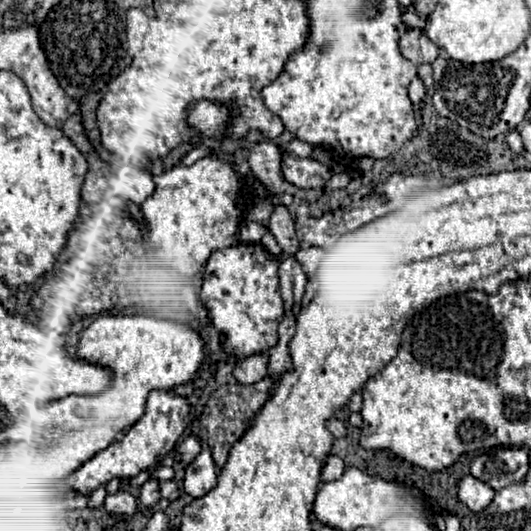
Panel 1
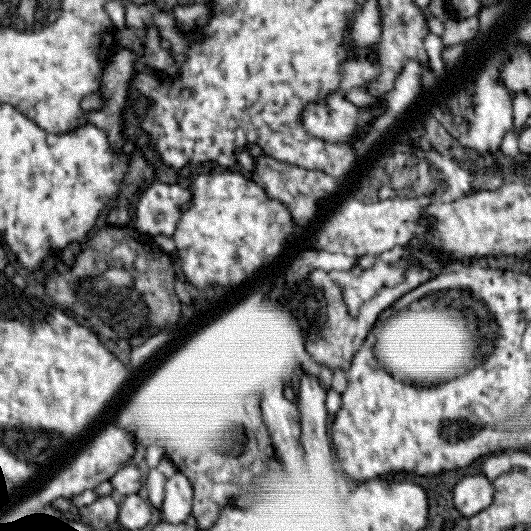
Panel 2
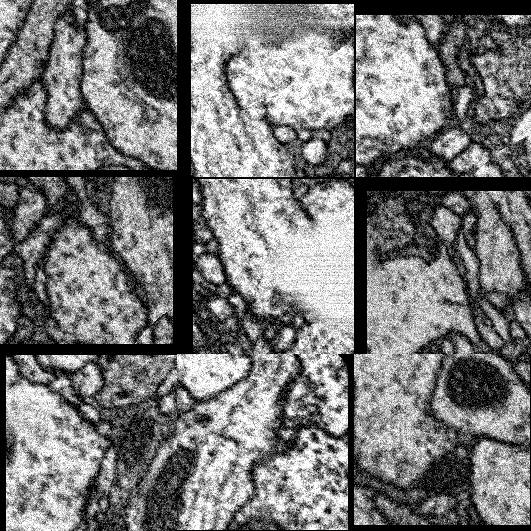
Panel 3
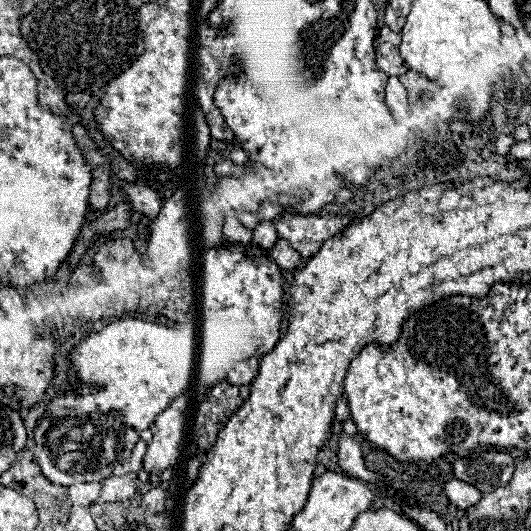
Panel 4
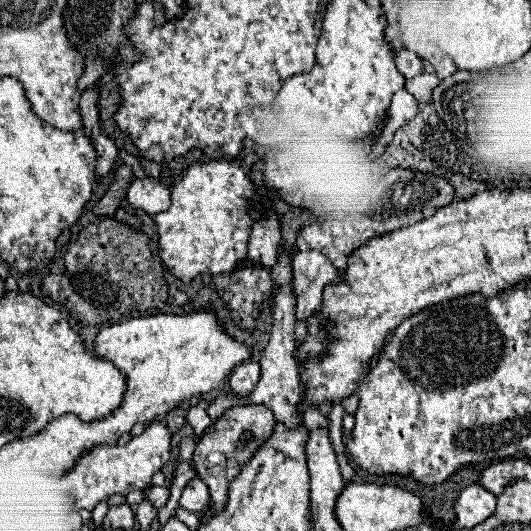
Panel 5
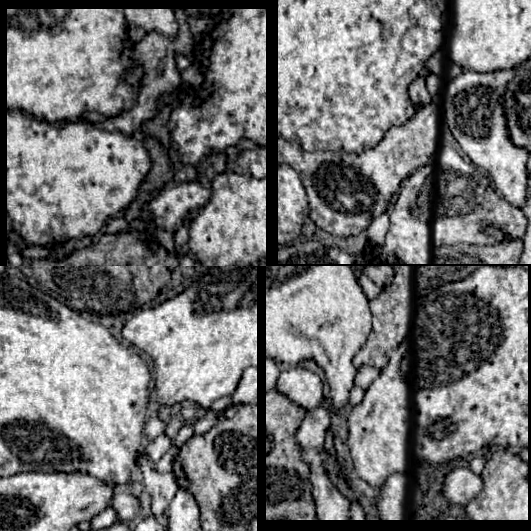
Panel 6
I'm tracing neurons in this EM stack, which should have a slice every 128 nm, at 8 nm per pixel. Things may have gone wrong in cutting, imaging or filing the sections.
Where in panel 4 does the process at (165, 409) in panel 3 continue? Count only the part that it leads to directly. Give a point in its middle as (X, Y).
(502, 145)

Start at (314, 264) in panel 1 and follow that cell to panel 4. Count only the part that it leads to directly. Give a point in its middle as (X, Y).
(289, 259)

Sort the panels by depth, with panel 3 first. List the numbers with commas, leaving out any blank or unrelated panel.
3, 4, 1, 5, 2, 6

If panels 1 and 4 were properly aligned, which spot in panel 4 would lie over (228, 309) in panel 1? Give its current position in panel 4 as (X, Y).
(212, 313)

